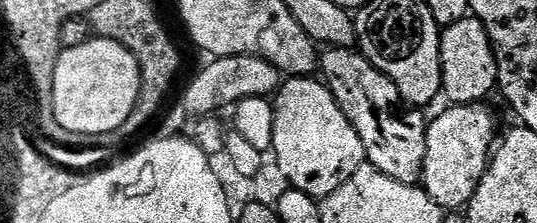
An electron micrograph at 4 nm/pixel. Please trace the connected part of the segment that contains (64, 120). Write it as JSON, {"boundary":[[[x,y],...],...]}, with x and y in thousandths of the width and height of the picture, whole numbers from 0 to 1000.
{"boundary":[[[169,175],[143,215],[121,211],[106,260],[93,502],[115,583],[175,610],[209,592],[242,529],[261,422],[261,300],[250,242],[220,188]]]}

